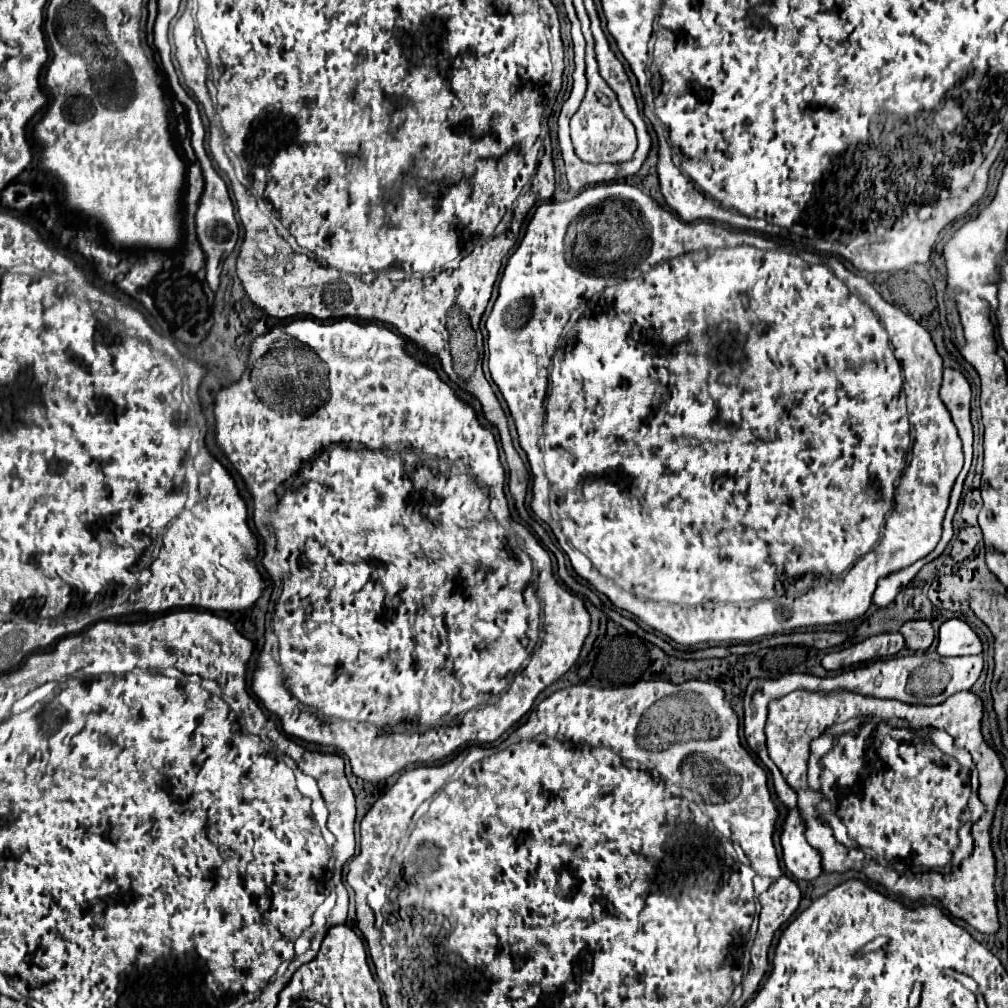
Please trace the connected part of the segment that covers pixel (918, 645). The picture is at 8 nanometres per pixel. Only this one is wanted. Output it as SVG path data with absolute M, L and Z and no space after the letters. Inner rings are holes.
M908 620L900 632L906 638L906 646L910 650L928 650L934 642L934 628L930 620Z

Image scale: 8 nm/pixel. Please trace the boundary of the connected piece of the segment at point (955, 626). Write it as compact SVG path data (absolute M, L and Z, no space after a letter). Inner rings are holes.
M950 618L940 626L936 650L942 656L970 656L982 652L982 642L964 620Z

